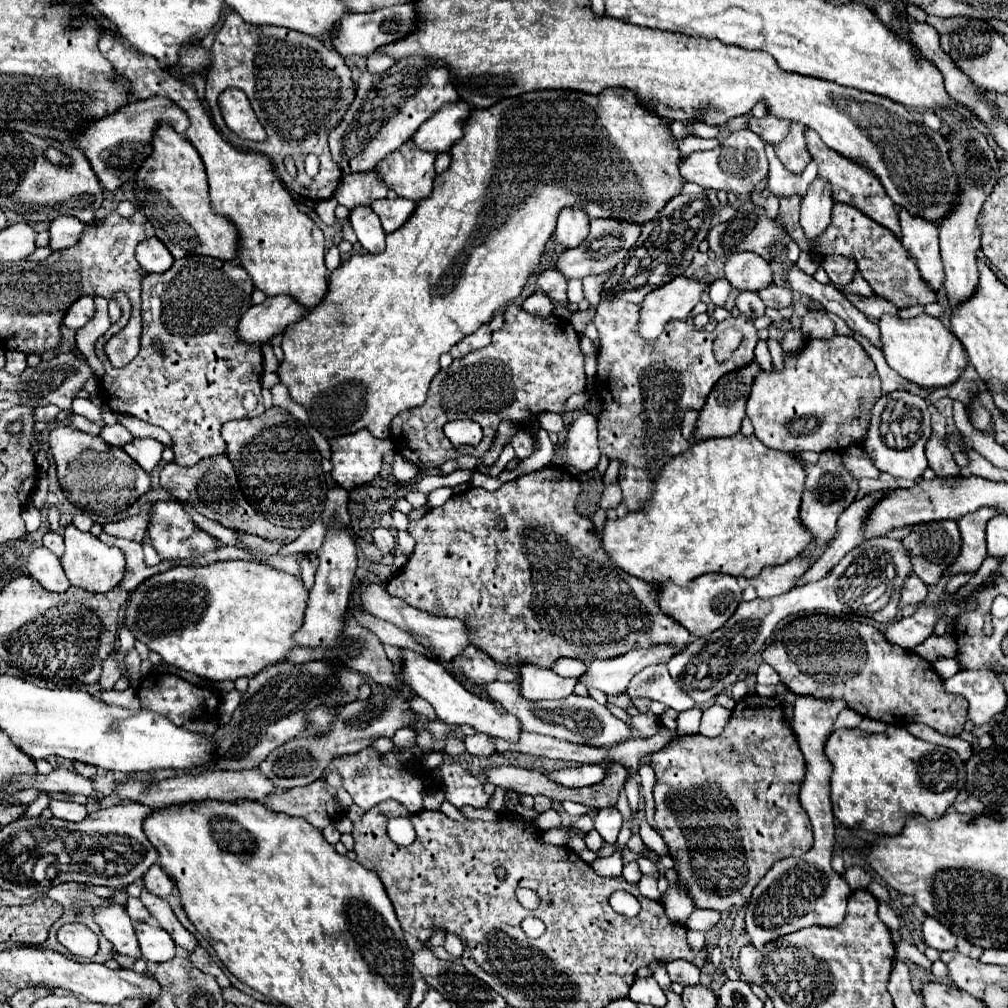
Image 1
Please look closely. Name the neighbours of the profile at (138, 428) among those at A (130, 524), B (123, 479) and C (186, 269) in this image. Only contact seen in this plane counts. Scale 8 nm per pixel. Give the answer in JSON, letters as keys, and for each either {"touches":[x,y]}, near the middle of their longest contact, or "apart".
{"A":"apart","B":"apart","C":{"touches":[150,423]}}

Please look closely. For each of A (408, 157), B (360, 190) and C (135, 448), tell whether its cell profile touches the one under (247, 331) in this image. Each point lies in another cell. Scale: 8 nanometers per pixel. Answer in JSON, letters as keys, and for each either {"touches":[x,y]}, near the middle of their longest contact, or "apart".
{"A":"apart","B":"apart","C":"apart"}

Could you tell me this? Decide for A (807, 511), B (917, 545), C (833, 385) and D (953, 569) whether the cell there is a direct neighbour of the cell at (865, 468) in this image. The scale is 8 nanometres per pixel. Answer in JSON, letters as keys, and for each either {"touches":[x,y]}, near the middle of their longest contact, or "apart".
{"A":{"touches":[846,468]},"B":"apart","C":{"touches":[850,446]},"D":"apart"}

